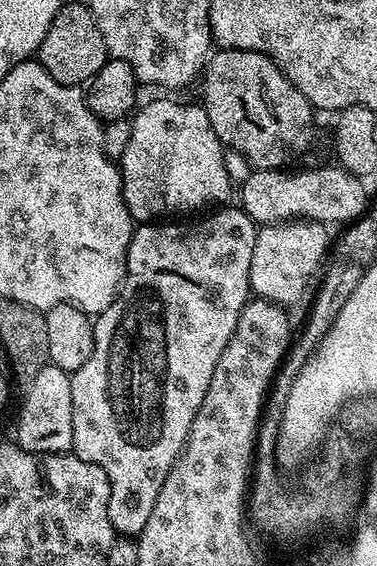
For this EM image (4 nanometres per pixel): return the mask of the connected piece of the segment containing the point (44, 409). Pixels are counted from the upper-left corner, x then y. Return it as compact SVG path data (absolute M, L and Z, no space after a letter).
M47 364L44 368L40 368L40 372L36 372L34 378L29 379L26 390L26 395L22 398L22 411L18 414L18 438L16 437L16 444L22 449L32 452L33 454L64 454L73 447L72 440L72 384L70 383L71 375L67 371L56 368L55 366Z

